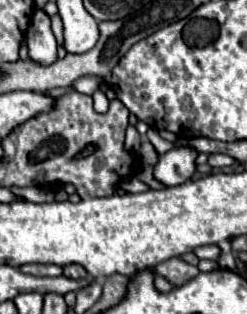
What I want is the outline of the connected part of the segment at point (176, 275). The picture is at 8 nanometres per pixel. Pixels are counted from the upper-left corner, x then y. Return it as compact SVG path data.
M173 257L173 259L167 259L167 261L159 263L159 265L155 265L153 271L155 271L157 275L165 277L165 279L167 279L171 285L175 285L175 287L187 283L189 279L193 279L193 277L199 273L197 267L181 261L179 257Z

